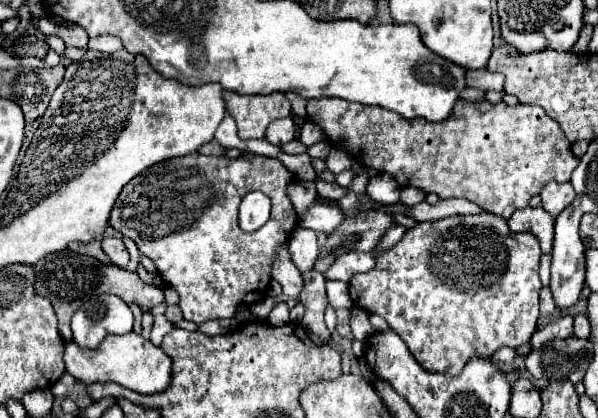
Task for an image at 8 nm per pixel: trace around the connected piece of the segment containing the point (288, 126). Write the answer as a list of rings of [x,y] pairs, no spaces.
[[[290,116],[274,120],[266,130],[266,140],[276,144],[276,146],[282,146],[294,138],[296,138],[296,126],[294,126],[294,120]]]

